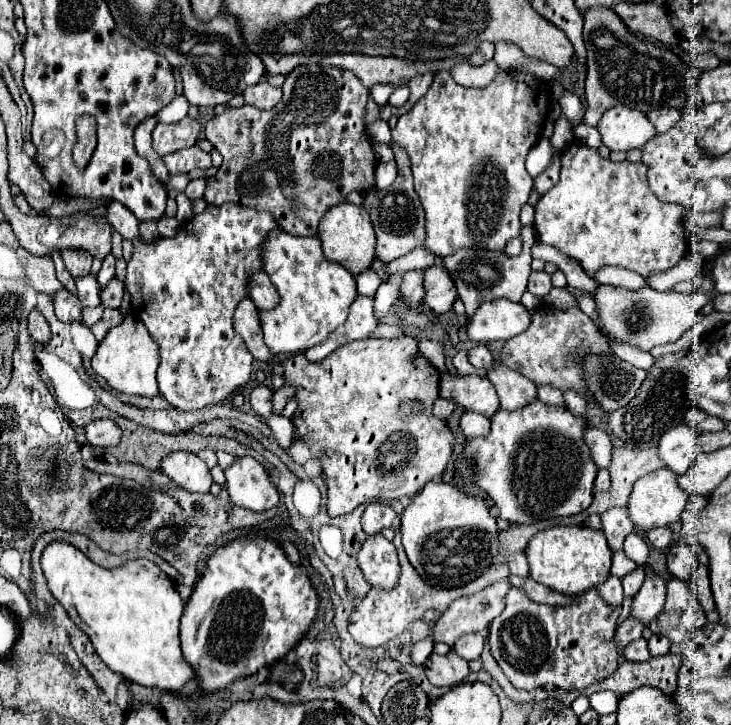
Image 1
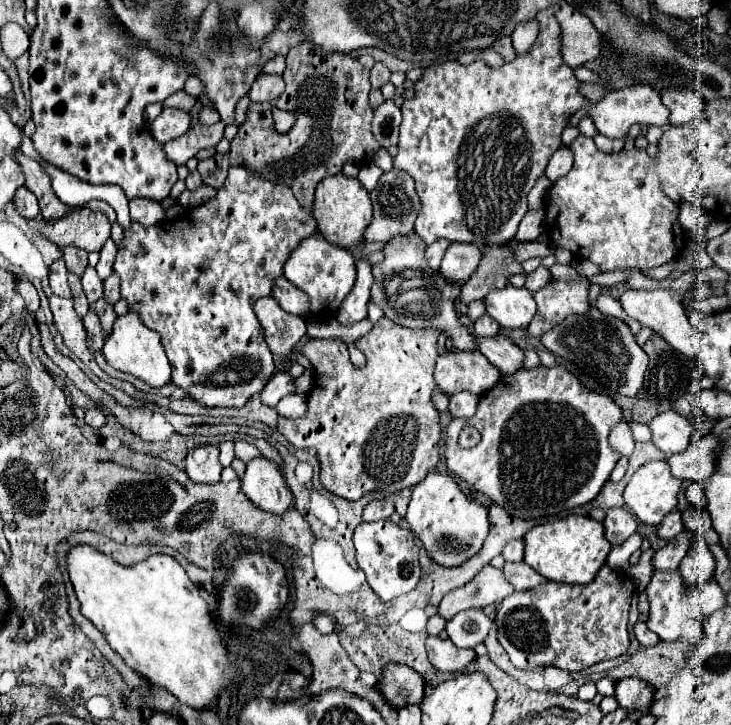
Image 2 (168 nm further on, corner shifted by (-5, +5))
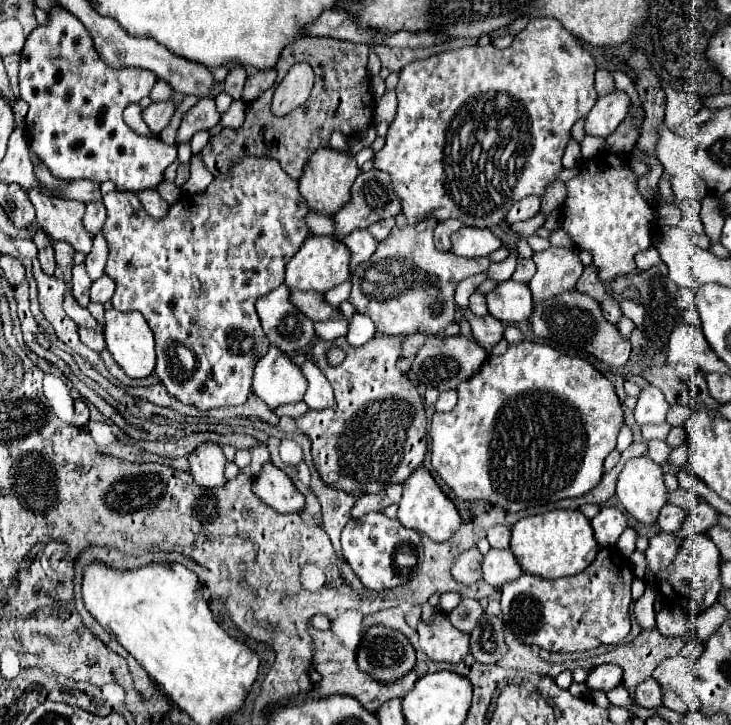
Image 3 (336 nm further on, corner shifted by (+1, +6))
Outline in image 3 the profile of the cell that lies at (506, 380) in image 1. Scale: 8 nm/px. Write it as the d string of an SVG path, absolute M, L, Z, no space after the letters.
M469 308L464 310L464 315L466 320L470 322L470 326L472 326L472 334L474 334L476 342L478 342L482 348L486 348L488 352L490 352L490 348L492 348L496 342L502 340L502 336L504 336L504 324L502 324L500 320L496 320L494 316L486 314L486 316L478 318L476 314L472 314L472 310Z

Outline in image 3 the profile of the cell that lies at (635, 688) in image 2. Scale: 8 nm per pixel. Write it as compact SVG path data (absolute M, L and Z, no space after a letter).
M600 664L588 672L586 686L590 690L612 690L622 682L622 670L614 664Z

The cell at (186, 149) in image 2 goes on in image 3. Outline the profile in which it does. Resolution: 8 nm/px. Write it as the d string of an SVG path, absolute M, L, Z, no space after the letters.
M200 98L182 118L178 128L178 144L188 142L198 130L210 130L220 122L220 114L216 112L216 102L212 98Z

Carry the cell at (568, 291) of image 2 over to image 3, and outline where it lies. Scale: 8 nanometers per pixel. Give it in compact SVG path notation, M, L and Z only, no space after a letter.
M554 248L534 254L536 274L528 282L534 292L534 304L552 298L564 290L574 290L576 280L582 274L582 262L578 258L578 248Z

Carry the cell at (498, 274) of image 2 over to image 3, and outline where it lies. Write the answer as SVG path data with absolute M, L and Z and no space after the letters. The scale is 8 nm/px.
M472 280L472 282L462 282L458 288L456 288L456 304L466 310L468 308L468 298L472 292L478 290L478 286L482 284L484 280Z

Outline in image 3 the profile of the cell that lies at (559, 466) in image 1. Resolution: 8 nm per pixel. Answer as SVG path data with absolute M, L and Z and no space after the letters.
M530 340L508 344L508 350L500 356L490 354L486 358L486 362L480 366L480 370L472 378L466 378L466 382L462 382L456 390L458 390L456 408L450 412L444 412L444 414L434 412L434 416L432 416L432 424L428 430L428 434L432 438L432 454L430 454L432 466L440 474L444 484L460 500L486 500L490 504L502 506L508 512L520 512L530 506L542 506L548 502L556 502L562 498L574 498L574 496L582 496L582 494L590 492L600 482L600 478L604 474L604 458L616 448L616 436L618 436L620 428L624 426L624 410L622 410L616 390L608 378L604 378L590 362L586 362L582 358L566 356L548 344L536 344Z

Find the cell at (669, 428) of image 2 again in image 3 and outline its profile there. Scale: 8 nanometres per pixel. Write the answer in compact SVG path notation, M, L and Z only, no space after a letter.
M648 384L638 394L638 404L634 408L634 416L636 416L638 424L648 424L648 422L660 424L666 420L668 408L670 408L670 404L666 402L664 394L656 386Z

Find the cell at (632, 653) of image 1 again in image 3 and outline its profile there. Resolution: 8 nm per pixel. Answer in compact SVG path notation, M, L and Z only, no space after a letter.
M646 590L634 604L634 616L640 624L640 628L644 630L650 630L650 628L656 628L656 622L654 622L654 590Z

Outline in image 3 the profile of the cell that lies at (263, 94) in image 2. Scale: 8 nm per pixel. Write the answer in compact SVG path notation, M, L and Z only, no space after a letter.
M276 70L268 72L252 72L246 80L244 92L242 92L242 102L252 102L256 100L264 90L268 90L276 80Z

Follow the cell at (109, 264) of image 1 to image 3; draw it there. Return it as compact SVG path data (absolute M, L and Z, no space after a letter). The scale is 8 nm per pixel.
M96 234L94 236L94 248L92 252L86 256L86 270L88 270L88 276L92 280L98 280L102 274L104 274L104 264L106 264L106 258L108 258L108 246L106 246L106 240L102 234Z

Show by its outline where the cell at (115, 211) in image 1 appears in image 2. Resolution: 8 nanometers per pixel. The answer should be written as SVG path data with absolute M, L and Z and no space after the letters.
M132 199L130 201L130 219L146 227L164 221L164 207L150 199Z

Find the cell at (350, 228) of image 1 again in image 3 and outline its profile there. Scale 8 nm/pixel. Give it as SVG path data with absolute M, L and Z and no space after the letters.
M330 146L318 148L310 156L310 162L304 166L302 180L298 180L300 194L306 198L306 202L312 210L332 216L334 210L340 210L350 200L350 188L352 188L352 182L356 180L358 174L360 174L360 170L356 166L356 160L352 154L342 152L342 150L334 150Z

